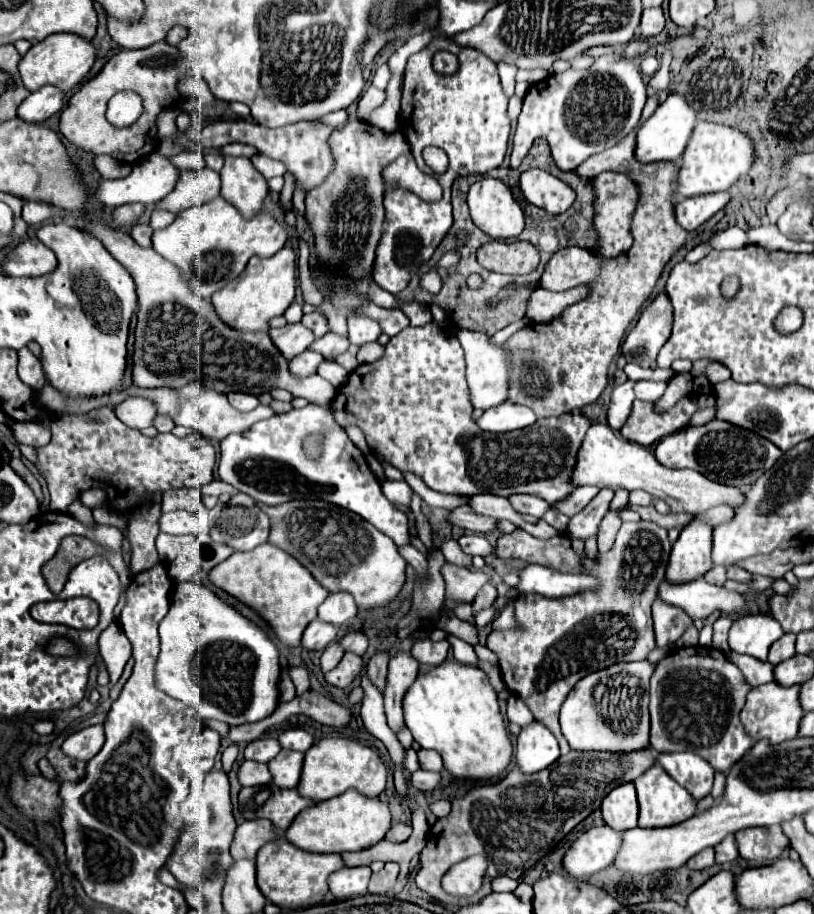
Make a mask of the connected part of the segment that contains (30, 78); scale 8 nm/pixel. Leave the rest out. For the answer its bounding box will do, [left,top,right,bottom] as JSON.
[20,34,96,92]

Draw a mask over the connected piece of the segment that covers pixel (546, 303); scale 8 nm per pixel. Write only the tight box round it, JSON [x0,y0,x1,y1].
[526,286,590,322]

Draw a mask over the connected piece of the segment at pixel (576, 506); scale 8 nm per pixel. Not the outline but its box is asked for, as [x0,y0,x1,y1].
[552,486,598,518]

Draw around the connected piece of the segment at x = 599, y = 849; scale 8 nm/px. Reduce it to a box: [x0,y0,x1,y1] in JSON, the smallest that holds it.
[562,826,622,880]

